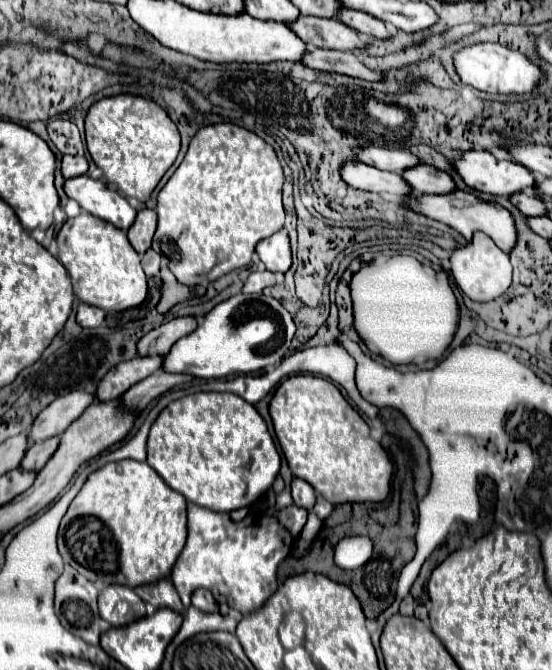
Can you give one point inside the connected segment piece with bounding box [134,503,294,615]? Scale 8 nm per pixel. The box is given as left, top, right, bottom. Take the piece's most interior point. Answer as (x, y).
(238, 562)

